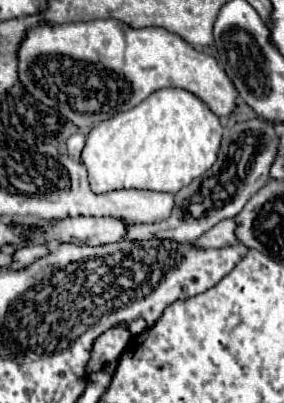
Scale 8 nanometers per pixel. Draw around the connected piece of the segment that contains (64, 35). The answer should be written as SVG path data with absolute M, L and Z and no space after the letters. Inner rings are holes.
M91 20L69 22L51 26L41 22L27 30L19 44L19 82L23 88L49 108L55 108L63 118L71 120L79 128L95 126L119 112L131 110L143 102L149 94L161 88L183 88L195 94L213 114L229 116L235 108L237 90L227 74L217 66L213 56L197 52L181 36L167 32L165 28L131 28L119 20Z

